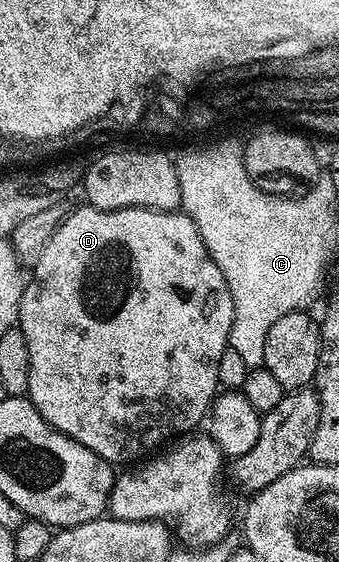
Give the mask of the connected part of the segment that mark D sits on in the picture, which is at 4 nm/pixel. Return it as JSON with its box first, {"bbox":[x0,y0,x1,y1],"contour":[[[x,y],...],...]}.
{"bbox":[17,204,235,464],"contour":[[[83,204],[80,210],[72,209],[55,229],[53,236],[45,244],[45,252],[41,252],[41,260],[37,260],[33,267],[32,274],[35,275],[32,278],[30,275],[23,288],[17,326],[23,331],[25,344],[29,344],[29,388],[26,397],[31,399],[37,412],[41,412],[41,416],[50,426],[85,444],[85,448],[97,452],[97,456],[107,462],[131,464],[150,455],[159,448],[154,446],[161,445],[166,438],[171,438],[174,434],[183,436],[194,431],[191,429],[208,417],[213,399],[220,389],[221,352],[229,348],[231,326],[234,325],[235,318],[234,304],[225,276],[221,276],[221,268],[217,268],[217,264],[211,259],[198,234],[198,228],[187,213],[141,210],[138,206],[128,206],[125,210],[98,210],[95,206]]]}

